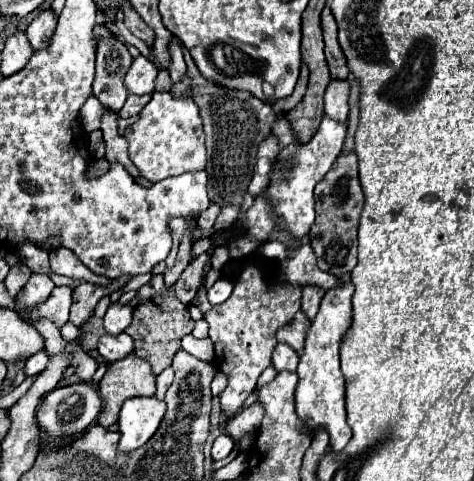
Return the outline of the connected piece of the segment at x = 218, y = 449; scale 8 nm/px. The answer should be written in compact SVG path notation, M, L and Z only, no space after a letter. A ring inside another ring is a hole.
M222 433L222 435L216 437L216 441L214 441L214 445L212 445L212 457L214 457L216 461L218 461L218 459L226 459L232 449L234 449L232 437L226 435L226 433Z

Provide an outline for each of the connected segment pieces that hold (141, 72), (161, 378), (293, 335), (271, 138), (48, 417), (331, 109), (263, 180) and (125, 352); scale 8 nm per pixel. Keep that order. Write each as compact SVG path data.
M140 55L140 57L136 57L132 61L132 67L126 73L126 81L124 83L126 83L130 93L134 93L134 95L146 95L146 93L154 93L156 75L158 75L156 65L150 59Z
M166 367L166 369L164 369L160 375L158 375L158 389L156 389L156 399L164 399L164 395L166 395L166 389L170 387L172 379L174 379L174 371L172 371L172 367Z
M298 311L294 315L294 319L286 327L282 327L278 331L276 339L278 339L278 343L290 345L298 355L302 355L302 351L304 351L304 339L306 339L308 329L310 329L310 321L306 319L306 315L302 311Z
M270 133L258 147L258 157L276 157L276 151L278 151L278 139L274 133Z
M76 383L70 387L58 387L50 391L38 409L38 427L42 431L42 447L56 447L54 445L56 441L82 433L96 421L96 415L100 413L100 409L102 409L102 399L94 385Z
M330 81L324 95L324 113L340 123L346 123L348 117L348 83L346 81Z
M254 173L252 181L250 181L250 187L248 187L248 193L250 193L252 197L254 197L254 195L260 195L260 191L264 191L266 185L268 185L268 177Z
M120 333L120 335L114 335L114 337L102 335L100 341L98 341L98 353L108 363L120 361L120 359L128 357L132 351L134 351L134 341L126 333Z

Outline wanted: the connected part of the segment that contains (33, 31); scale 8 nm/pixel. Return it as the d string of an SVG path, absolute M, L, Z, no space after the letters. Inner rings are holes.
M42 9L38 13L38 17L28 25L26 29L26 35L28 35L28 41L34 49L40 49L40 47L46 47L48 39L52 37L52 31L56 27L56 15L52 9Z

